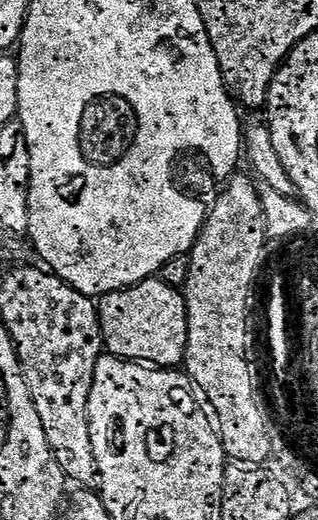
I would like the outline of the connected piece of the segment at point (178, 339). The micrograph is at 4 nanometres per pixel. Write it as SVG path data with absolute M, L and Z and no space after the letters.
M150 278L133 288L113 292L99 304L101 338L108 355L173 370L185 359L189 341L189 311L185 297L161 278Z

